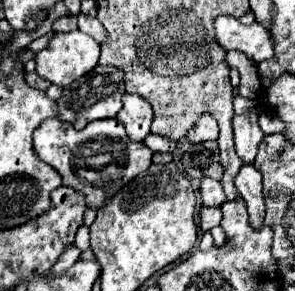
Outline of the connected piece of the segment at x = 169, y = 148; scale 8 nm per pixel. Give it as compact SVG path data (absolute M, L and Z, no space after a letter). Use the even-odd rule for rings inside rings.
M149 134L149 138L143 140L145 144L151 146L153 152L173 152L177 142L171 140L171 138L161 138L161 136L155 136L155 134Z

